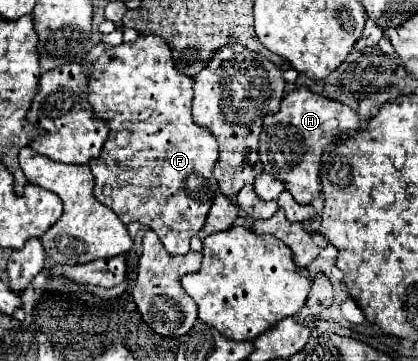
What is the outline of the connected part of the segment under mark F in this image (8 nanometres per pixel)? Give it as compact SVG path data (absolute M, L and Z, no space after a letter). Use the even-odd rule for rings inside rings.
M142 35L132 43L118 46L98 43L90 47L82 63L86 67L93 66L88 71L88 101L92 103L92 113L98 119L106 119L110 129L100 157L88 163L96 179L94 197L112 209L122 223L138 221L156 231L172 255L188 253L190 239L204 227L212 199L218 193L218 183L212 175L212 167L218 159L218 143L208 131L202 131L190 115L194 81L174 67L170 47L156 35Z

